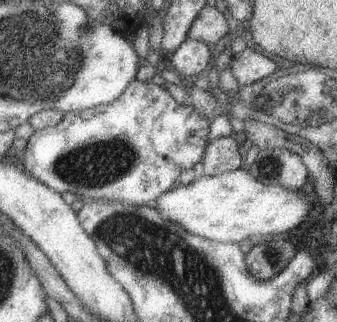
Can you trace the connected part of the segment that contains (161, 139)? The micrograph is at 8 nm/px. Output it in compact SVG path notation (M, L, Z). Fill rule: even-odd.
M136 79L135 82L131 84L131 87L124 92L124 96L121 96L116 102L102 104L82 112L70 112L58 126L36 130L29 140L29 146L26 148L23 160L26 164L26 168L32 173L32 176L44 181L44 184L48 184L48 186L55 188L58 192L73 192L79 197L93 198L96 201L106 199L154 206L160 196L174 190L174 188L180 184L180 176L182 176L184 170L196 168L200 162L205 160L208 147L211 144L211 142L208 142L210 123L211 120L209 118L206 118L199 110L196 110L194 103L190 104L189 102L188 106L178 104L178 100L172 96L172 92L168 90L168 86L164 88L164 86L160 86L160 84L156 84L156 82L152 80L140 82L140 80Z

